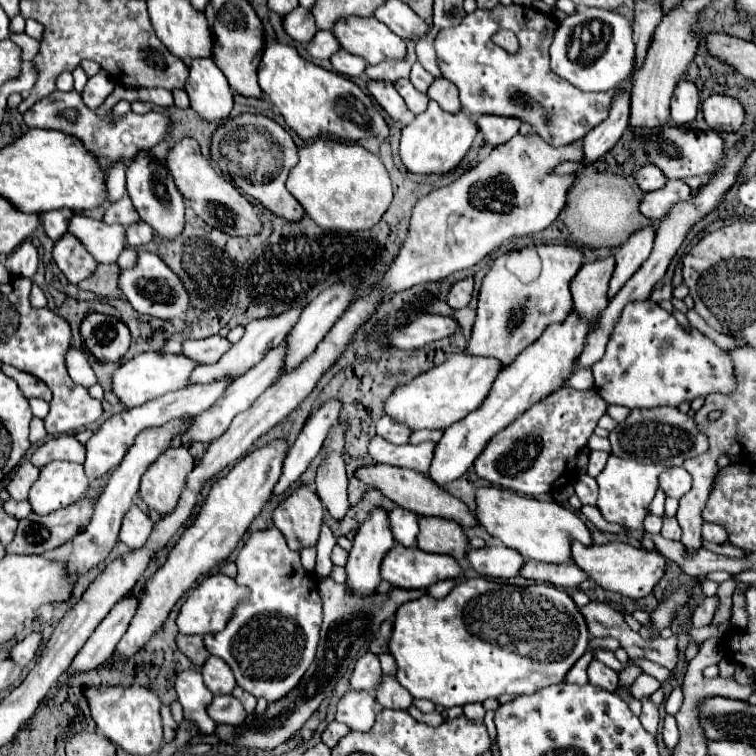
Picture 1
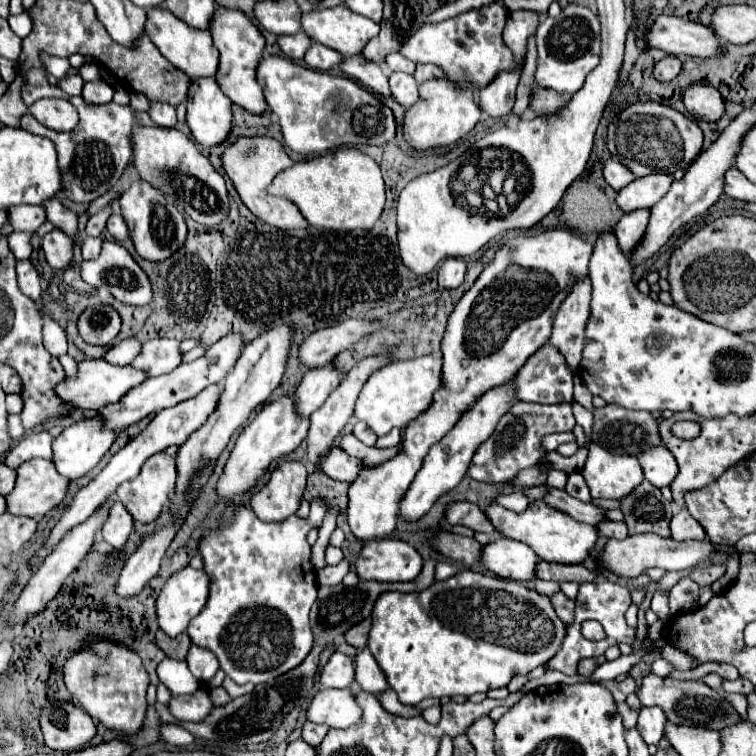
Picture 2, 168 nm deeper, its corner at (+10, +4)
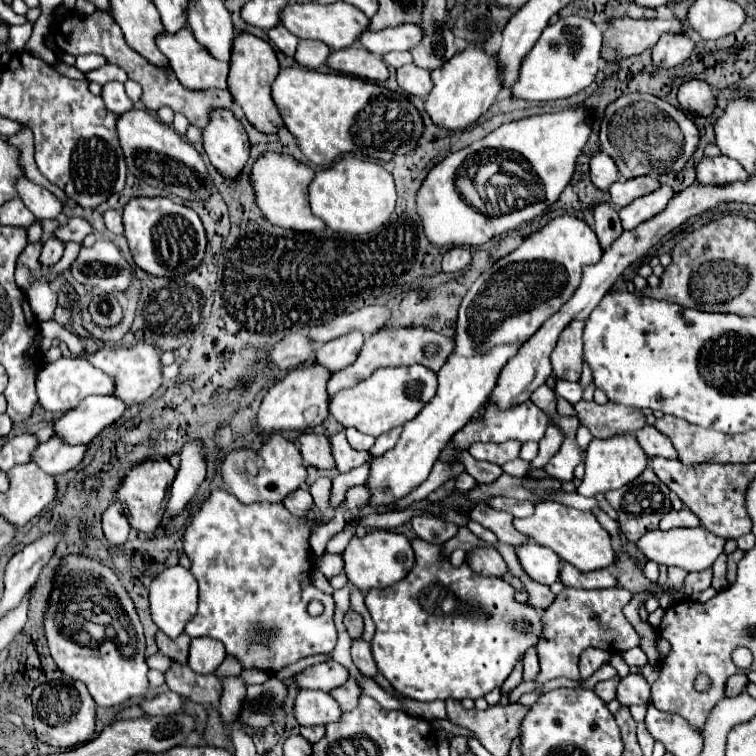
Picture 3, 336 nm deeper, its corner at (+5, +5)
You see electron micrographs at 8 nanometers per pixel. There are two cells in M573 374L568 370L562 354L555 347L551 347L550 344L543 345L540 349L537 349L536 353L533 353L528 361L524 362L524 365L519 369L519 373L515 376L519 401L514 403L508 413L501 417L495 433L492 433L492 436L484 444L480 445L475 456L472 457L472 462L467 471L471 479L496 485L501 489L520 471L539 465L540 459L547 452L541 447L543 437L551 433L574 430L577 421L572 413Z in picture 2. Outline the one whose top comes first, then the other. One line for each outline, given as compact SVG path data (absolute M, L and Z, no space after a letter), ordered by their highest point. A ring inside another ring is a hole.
M550 344L543 345L524 362L515 376L518 400L540 404L573 402L573 374L555 347L551 347Z
M518 401L508 413L501 417L495 433L477 449L467 474L478 482L502 488L520 471L539 465L547 452L541 447L543 437L551 433L574 430L577 421L572 413L572 402L560 404L540 404Z

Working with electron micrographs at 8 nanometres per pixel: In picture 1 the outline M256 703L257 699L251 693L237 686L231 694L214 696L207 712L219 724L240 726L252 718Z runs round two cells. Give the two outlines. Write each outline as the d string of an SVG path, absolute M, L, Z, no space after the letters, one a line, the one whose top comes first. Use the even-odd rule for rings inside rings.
M237 686L234 688L231 694L238 698L238 700L242 703L243 709L246 710L247 713L252 714L256 709L257 699L251 695L251 693L241 689L241 687Z
M232 694L214 696L210 706L207 706L207 712L217 723L230 726L240 726L252 718Z

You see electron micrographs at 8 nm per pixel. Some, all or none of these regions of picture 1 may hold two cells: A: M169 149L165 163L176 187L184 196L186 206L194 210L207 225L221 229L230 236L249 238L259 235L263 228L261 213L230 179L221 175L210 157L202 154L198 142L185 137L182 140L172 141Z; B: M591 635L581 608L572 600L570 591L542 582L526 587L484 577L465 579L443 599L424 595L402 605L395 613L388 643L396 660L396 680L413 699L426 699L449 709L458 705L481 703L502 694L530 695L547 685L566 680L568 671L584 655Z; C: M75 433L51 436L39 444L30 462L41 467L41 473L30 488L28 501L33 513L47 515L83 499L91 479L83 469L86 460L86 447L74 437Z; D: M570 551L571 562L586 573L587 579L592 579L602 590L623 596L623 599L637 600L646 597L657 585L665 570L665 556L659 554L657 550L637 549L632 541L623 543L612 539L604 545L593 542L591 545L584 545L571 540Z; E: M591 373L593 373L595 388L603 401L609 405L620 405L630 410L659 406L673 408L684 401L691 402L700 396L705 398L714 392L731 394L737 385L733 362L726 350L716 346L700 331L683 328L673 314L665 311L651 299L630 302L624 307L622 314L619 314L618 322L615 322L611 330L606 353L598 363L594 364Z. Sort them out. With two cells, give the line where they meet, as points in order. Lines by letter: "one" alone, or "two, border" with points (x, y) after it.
A: one
B: one
C: two, border (82, 465), (71, 460), (54, 459), (41, 468)
D: one
E: one

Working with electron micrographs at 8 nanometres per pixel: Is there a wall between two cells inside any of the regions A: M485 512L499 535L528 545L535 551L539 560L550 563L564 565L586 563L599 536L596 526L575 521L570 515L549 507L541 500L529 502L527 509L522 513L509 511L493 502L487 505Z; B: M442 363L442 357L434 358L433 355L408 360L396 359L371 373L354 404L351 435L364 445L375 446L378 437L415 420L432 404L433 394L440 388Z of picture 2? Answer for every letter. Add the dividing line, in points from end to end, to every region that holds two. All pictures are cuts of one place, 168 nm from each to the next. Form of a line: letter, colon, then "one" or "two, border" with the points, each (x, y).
A: one
B: two, border (354, 420), (362, 420), (377, 437)

